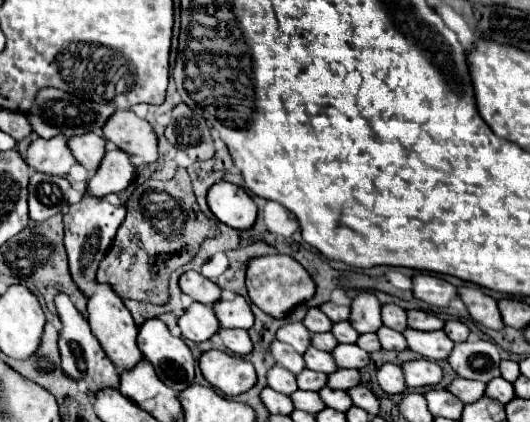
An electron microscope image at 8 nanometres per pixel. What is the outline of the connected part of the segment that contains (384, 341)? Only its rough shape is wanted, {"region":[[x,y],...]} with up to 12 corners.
{"region":[[389,327],[377,331],[383,349],[407,349],[407,339]]}

